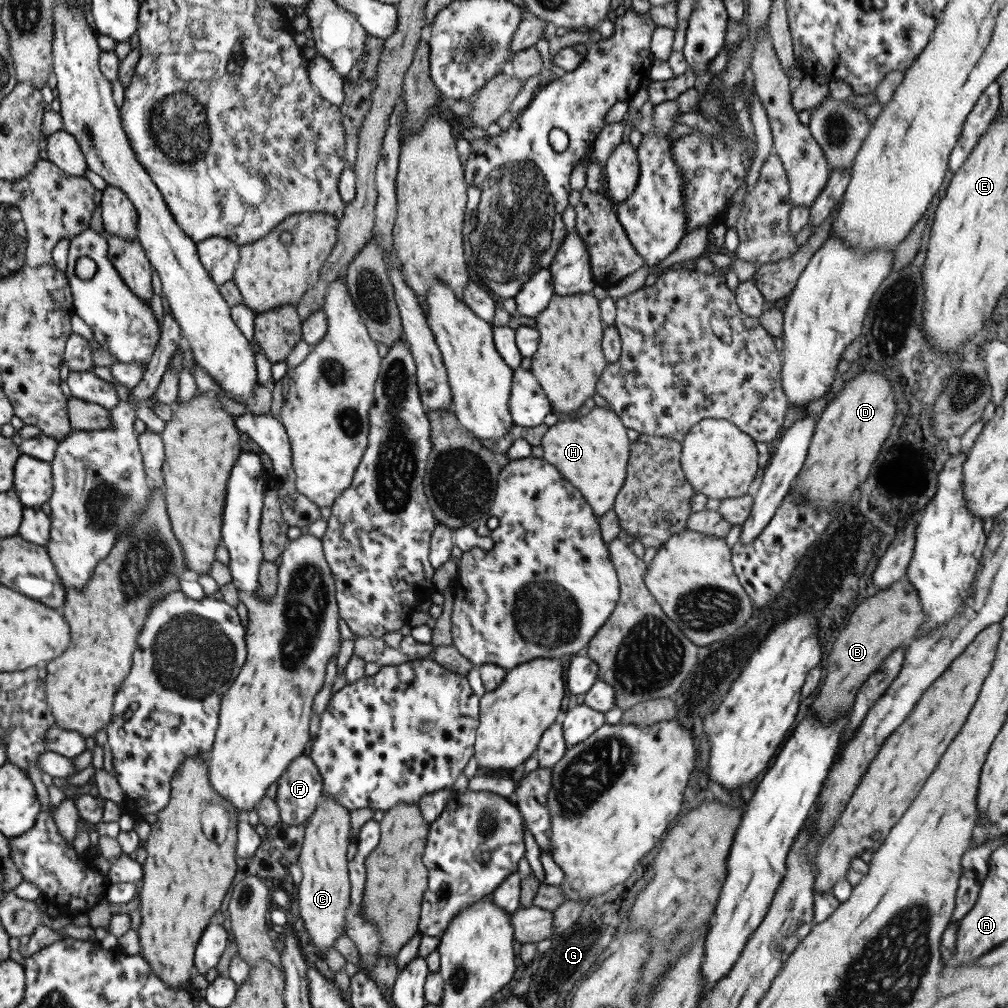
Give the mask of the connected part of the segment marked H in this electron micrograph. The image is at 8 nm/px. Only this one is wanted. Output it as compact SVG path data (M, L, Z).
M596 405L586 415L578 415L573 419L558 420L556 424L549 427L541 439L541 445L544 448L542 458L556 467L562 473L562 476L582 493L598 519L613 508L616 496L622 489L627 475L631 442L629 436L626 435L626 430L627 428L622 424L618 415L610 407Z

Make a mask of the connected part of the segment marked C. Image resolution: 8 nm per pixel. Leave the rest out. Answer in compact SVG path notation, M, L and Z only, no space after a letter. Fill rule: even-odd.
M322 792L320 804L307 819L299 852L302 880L298 885L300 916L310 938L325 956L326 948L334 947L334 940L345 932L345 916L350 904L351 882L346 852L350 839L350 811L336 802L334 796Z

